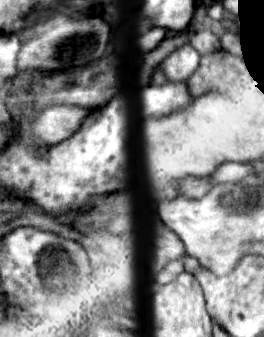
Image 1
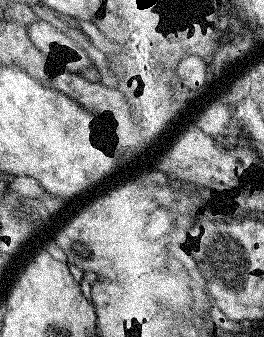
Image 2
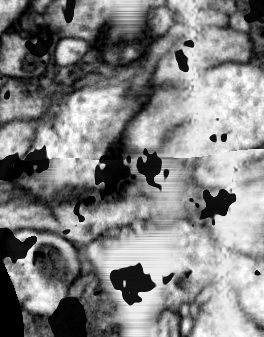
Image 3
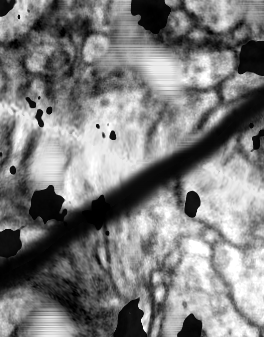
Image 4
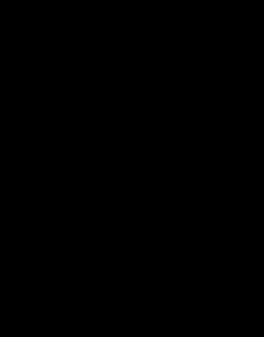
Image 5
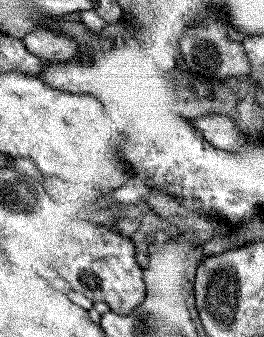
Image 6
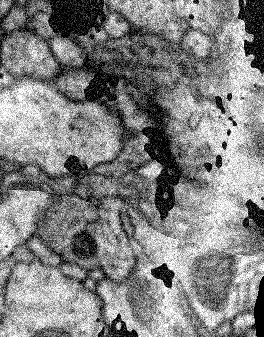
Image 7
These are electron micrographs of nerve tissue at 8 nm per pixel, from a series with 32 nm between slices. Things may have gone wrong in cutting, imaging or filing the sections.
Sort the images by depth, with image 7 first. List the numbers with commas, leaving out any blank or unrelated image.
7, 6, 1, 2, 3, 4

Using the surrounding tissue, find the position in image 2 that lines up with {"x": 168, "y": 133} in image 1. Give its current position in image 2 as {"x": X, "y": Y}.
{"x": 78, "y": 123}

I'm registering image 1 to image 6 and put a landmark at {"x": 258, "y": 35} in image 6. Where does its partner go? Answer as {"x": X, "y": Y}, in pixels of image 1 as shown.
{"x": 2, "y": 36}

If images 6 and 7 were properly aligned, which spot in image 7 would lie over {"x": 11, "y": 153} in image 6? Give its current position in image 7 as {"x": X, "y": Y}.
{"x": 18, "y": 160}

